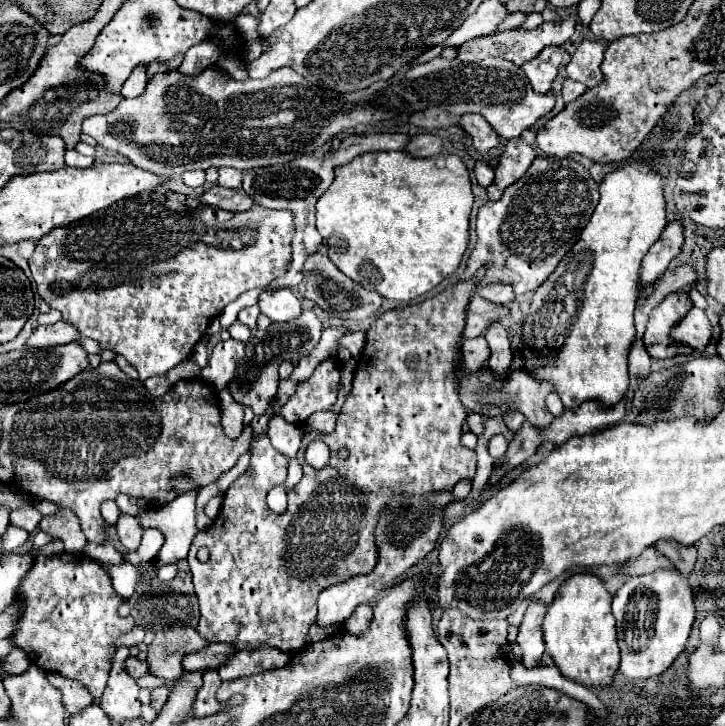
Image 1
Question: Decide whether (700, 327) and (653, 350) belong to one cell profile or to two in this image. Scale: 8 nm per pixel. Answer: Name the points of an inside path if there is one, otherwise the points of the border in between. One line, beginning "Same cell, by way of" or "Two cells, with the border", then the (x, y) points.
Two cells, with the border (692, 349), (675, 343), (671, 339), (671, 329), (677, 323), (680, 323), (680, 320), (693, 307)

